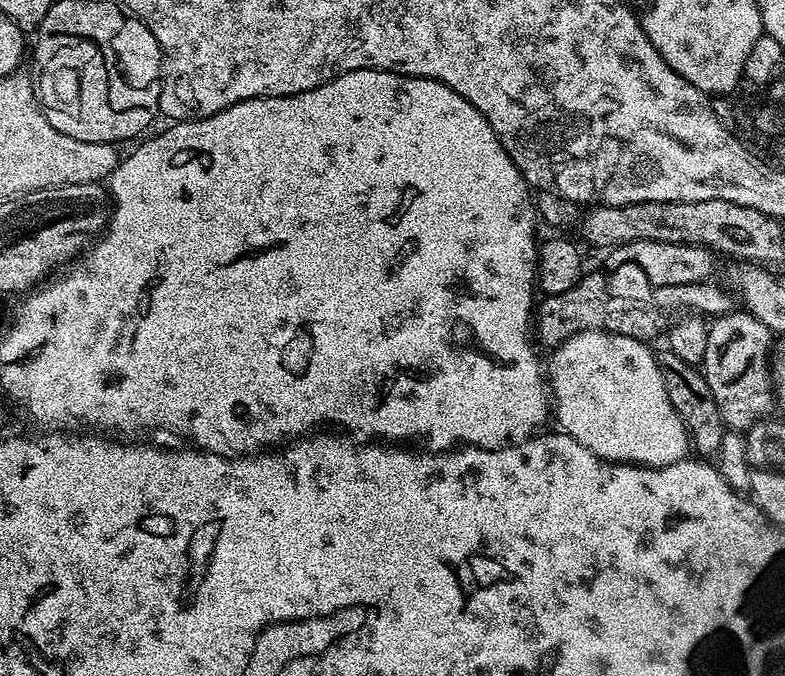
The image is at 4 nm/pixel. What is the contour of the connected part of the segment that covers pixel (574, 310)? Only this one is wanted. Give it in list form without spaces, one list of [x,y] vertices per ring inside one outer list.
[[[623,264],[611,270],[599,270],[581,275],[580,281],[570,290],[562,290],[562,294],[545,295],[544,301],[537,303],[534,308],[534,336],[541,345],[555,346],[561,344],[579,332],[613,332],[619,336],[629,336],[635,340],[652,342],[655,336],[663,337],[667,333],[674,318],[681,314],[695,314],[701,318],[715,318],[725,316],[733,311],[734,304],[724,288],[719,288],[716,282],[703,284],[687,284],[686,286],[658,286],[655,288],[642,274],[642,266],[637,264]]]

